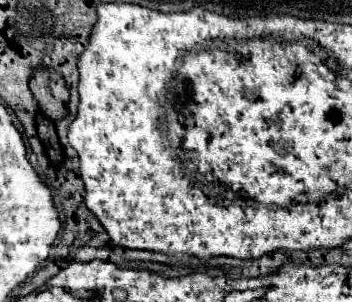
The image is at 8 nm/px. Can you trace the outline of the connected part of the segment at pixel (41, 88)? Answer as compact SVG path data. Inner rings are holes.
M53 70L35 72L35 80L31 80L31 92L39 104L39 110L51 120L63 120L67 116L69 92L65 88L63 78Z

